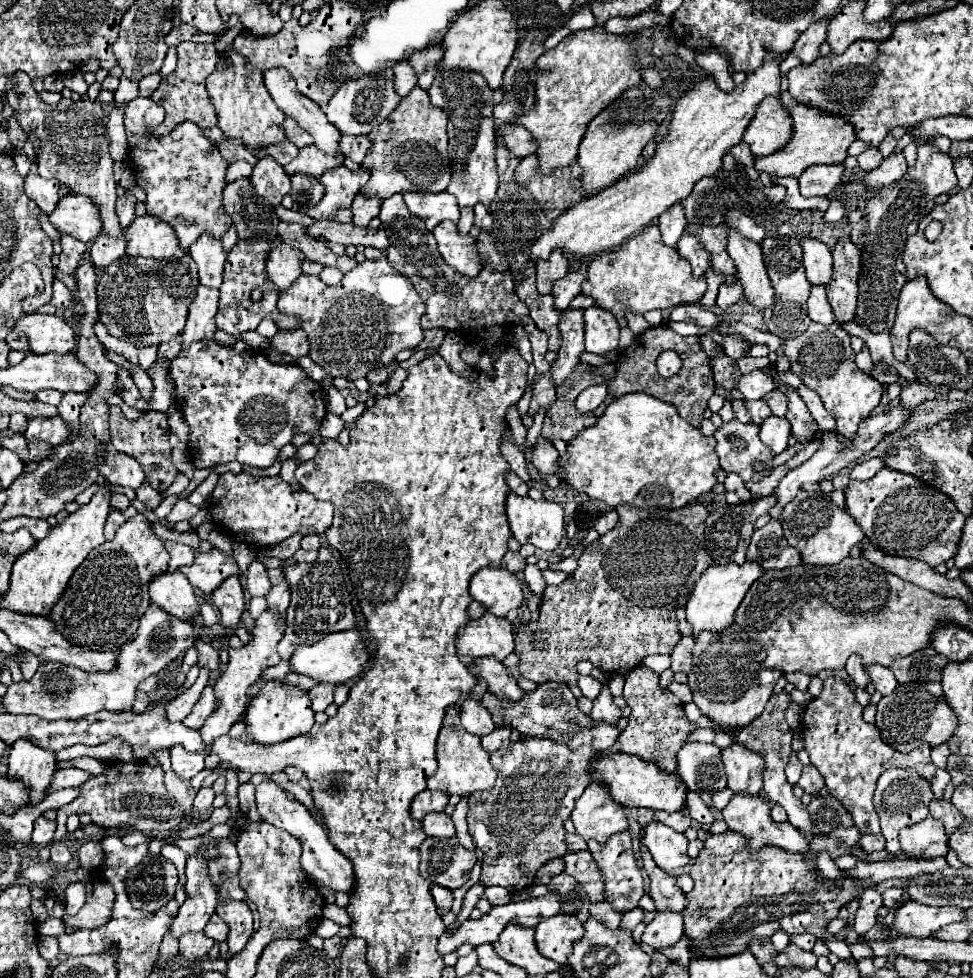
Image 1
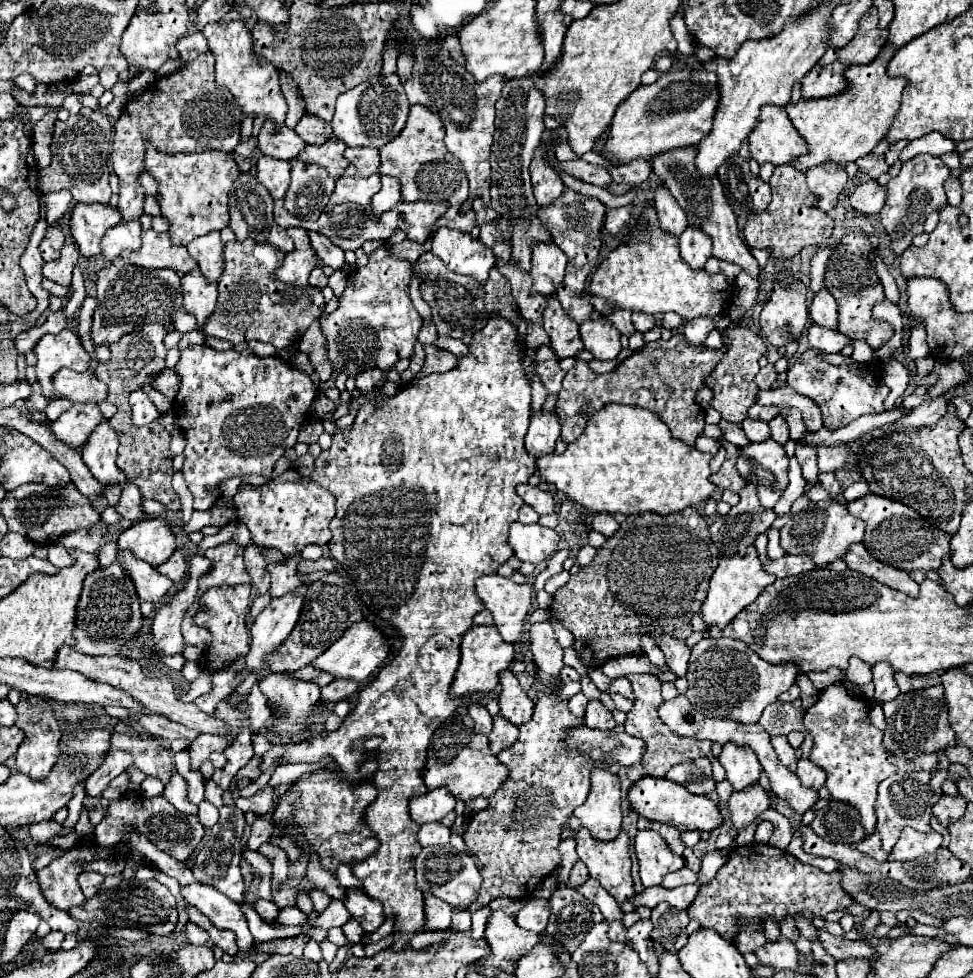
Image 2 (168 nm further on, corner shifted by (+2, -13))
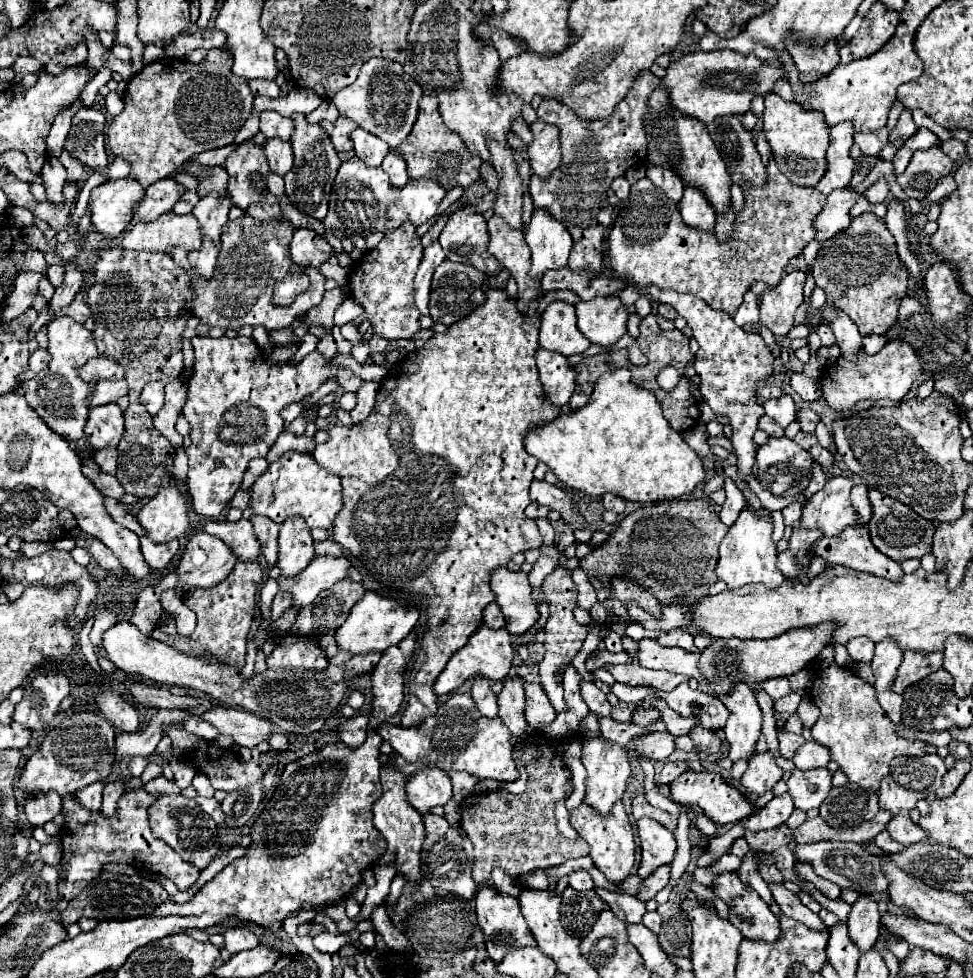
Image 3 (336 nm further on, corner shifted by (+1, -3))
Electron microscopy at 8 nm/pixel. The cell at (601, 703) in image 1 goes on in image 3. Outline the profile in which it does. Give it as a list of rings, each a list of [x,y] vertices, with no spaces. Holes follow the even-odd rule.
[[[581,681],[581,695],[591,711],[599,713],[601,717],[607,717],[611,713],[611,705],[607,701],[607,695],[599,687],[595,687],[595,683]]]

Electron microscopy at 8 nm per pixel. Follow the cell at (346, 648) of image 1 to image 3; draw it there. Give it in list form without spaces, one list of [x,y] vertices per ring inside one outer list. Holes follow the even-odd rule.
[[[367,591],[361,601],[351,609],[347,621],[337,629],[335,641],[339,651],[347,651],[351,655],[361,655],[361,653],[371,653],[371,651],[387,651],[393,645],[399,645],[401,639],[405,639],[411,629],[415,627],[419,619],[417,609],[409,609],[403,603],[397,603],[393,599],[385,599],[375,595],[373,591]]]

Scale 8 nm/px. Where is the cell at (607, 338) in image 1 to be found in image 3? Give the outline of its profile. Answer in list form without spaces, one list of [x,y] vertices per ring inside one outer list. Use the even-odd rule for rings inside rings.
[[[597,297],[575,309],[579,331],[595,345],[615,345],[627,331],[627,307],[619,299]]]

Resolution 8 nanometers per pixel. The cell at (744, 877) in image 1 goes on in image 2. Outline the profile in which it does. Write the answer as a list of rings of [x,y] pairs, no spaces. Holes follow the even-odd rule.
[[[750,843],[746,847],[734,849],[730,853],[730,857],[728,857],[728,863],[716,873],[716,877],[710,883],[704,883],[700,887],[696,899],[688,907],[688,915],[692,919],[698,919],[702,927],[716,929],[724,939],[736,941],[736,935],[738,935],[738,919],[744,919],[744,921],[756,919],[762,925],[764,925],[764,921],[768,917],[774,917],[774,919],[780,921],[786,915],[796,917],[798,913],[804,915],[804,917],[808,917],[808,919],[814,919],[814,917],[824,919],[828,913],[842,911],[842,909],[846,909],[852,903],[854,903],[852,897],[846,895],[844,889],[840,887],[840,873],[838,871],[824,873],[818,867],[800,863],[788,851],[782,851],[782,849],[776,849],[772,845],[764,845],[764,843]]]

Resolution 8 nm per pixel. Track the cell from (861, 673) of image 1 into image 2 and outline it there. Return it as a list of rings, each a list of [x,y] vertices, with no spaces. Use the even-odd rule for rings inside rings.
[[[854,657],[854,659],[848,661],[848,669],[846,669],[844,673],[846,673],[846,677],[848,677],[852,683],[856,683],[856,685],[866,685],[866,683],[872,681],[870,665],[862,663],[862,659],[858,659],[858,657]]]

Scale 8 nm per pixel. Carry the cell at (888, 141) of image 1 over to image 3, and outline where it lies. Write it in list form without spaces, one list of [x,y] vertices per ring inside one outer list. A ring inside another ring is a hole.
[[[903,111],[903,113],[901,113],[901,117],[899,117],[897,127],[889,133],[889,143],[891,143],[891,145],[895,145],[895,147],[899,149],[899,147],[903,147],[903,143],[905,143],[905,141],[915,133],[915,131],[917,131],[917,125],[913,123],[911,113]]]

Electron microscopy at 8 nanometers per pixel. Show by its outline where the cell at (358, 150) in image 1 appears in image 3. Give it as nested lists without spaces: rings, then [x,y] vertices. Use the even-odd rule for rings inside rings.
[[[355,129],[351,133],[351,141],[355,145],[355,155],[365,161],[365,165],[369,167],[379,167],[381,161],[385,159],[385,155],[389,153],[389,145],[385,141],[379,141],[379,137],[363,131],[363,129]]]

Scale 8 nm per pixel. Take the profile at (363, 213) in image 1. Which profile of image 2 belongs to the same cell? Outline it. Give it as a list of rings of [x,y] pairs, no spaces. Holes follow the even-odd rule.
[[[380,175],[382,179],[382,189],[372,197],[372,213],[382,215],[390,211],[400,199],[400,179],[390,177],[390,175]]]

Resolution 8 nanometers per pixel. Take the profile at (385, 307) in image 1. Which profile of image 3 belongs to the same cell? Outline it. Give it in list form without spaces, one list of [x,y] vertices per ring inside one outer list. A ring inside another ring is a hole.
[[[401,225],[383,235],[381,245],[367,251],[349,271],[351,299],[363,307],[363,315],[371,321],[373,333],[387,341],[411,339],[419,331],[419,311],[413,301],[413,277],[423,259],[423,247],[413,225]]]

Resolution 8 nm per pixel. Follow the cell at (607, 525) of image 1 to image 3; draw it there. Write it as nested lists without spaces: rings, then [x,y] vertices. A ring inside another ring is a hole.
[[[603,495],[603,507],[605,509],[611,509],[611,511],[615,511],[619,515],[623,515],[625,501],[621,497],[617,497],[617,495]]]

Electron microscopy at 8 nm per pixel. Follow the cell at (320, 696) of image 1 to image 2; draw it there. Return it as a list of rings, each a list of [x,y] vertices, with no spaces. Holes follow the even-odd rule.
[[[334,679],[330,685],[322,687],[322,697],[328,699],[328,703],[338,703],[342,699],[348,699],[356,691],[358,691],[358,683],[344,681],[344,679]]]

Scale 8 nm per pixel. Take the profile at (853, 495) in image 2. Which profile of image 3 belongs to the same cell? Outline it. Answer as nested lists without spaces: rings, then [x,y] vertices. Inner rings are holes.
[[[853,485],[851,489],[851,503],[861,517],[861,525],[865,525],[871,517],[871,503],[867,499],[867,491],[869,491],[867,485]]]

